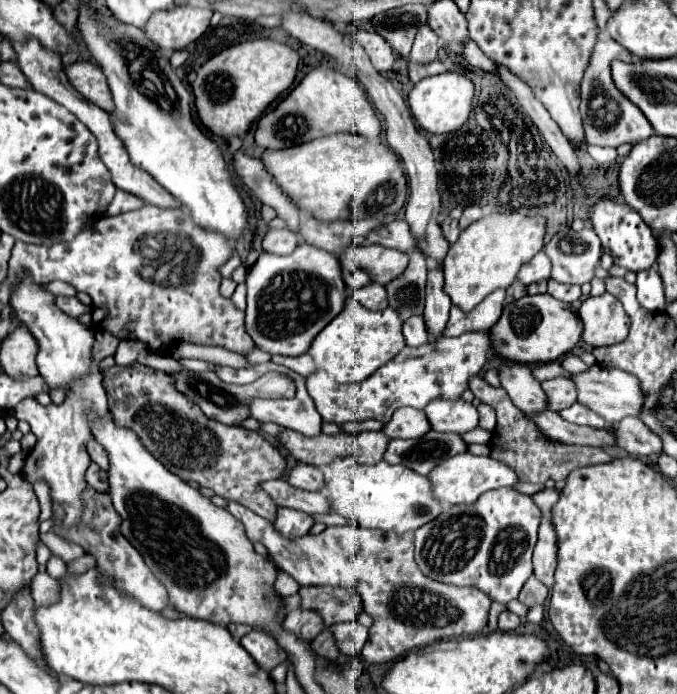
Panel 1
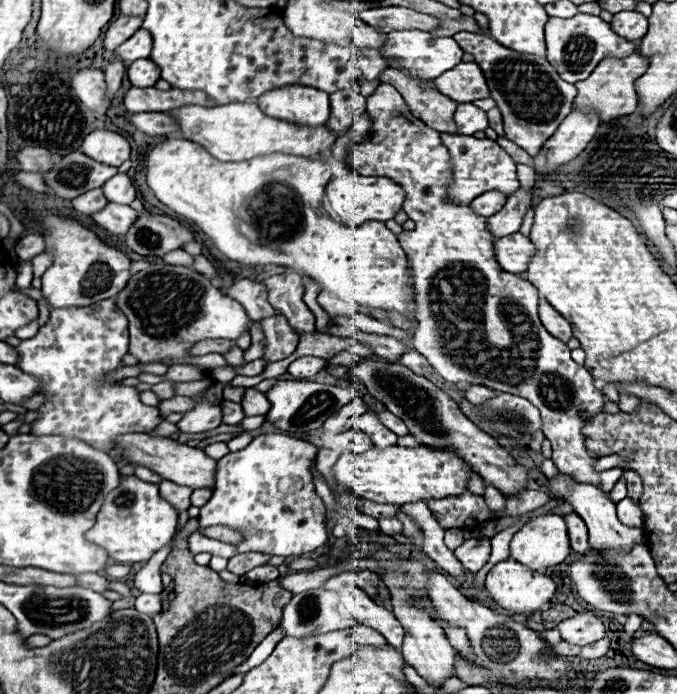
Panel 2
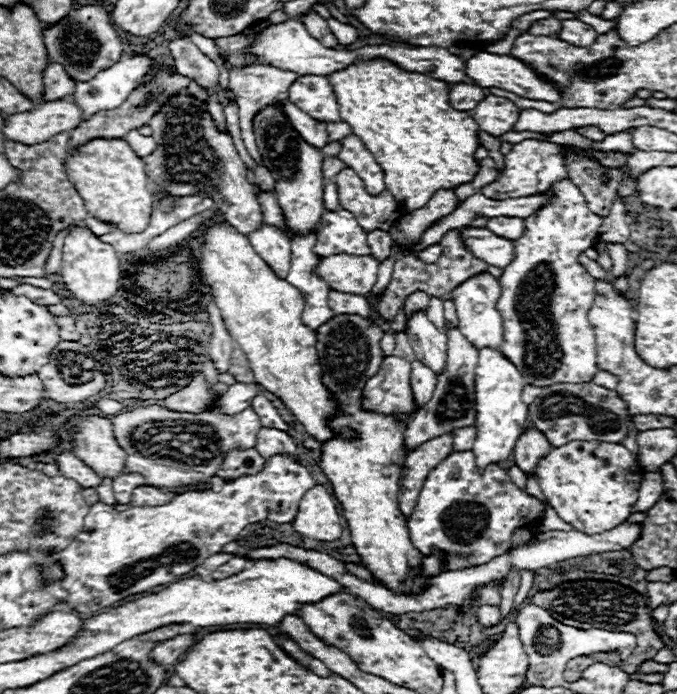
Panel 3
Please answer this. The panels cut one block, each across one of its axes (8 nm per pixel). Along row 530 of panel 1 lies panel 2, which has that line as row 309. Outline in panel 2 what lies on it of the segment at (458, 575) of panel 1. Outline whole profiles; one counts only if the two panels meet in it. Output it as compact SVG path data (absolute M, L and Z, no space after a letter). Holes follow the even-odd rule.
M380 84L368 98L366 98L366 114L370 116L372 120L372 126L368 128L366 132L366 138L364 142L360 144L354 144L350 146L348 150L348 158L346 162L350 164L350 168L360 174L360 176L386 176L386 178L392 178L396 184L400 184L404 190L406 190L406 200L404 200L404 206L402 210L408 214L410 220L416 222L416 228L410 230L410 232L402 232L398 236L398 242L400 246L404 248L404 252L408 254L410 262L412 262L412 268L414 268L414 300L416 300L416 320L418 320L418 326L416 326L416 332L414 332L414 350L420 352L430 364L432 368L436 370L436 374L440 374L446 382L466 382L466 384L480 384L480 386L488 386L492 390L498 390L498 392L508 392L508 394L516 394L516 396L522 396L526 400L530 400L542 414L542 432L544 436L552 442L552 462L556 464L556 468L564 474L570 474L574 476L576 480L580 482L586 482L586 484L594 484L596 488L600 488L602 492L610 492L614 488L614 484L620 480L620 468L610 468L610 470L604 470L604 472L594 472L594 462L598 458L592 458L586 448L584 448L584 436L582 436L582 426L588 422L588 418L596 416L598 412L602 412L602 404L604 404L604 396L602 392L594 386L594 380L590 376L590 372L576 364L572 358L570 358L570 348L560 342L558 338L554 338L552 334L548 334L548 330L544 330L540 318L538 318L538 290L524 278L520 278L518 274L510 274L506 270L500 268L500 264L496 262L496 256L494 256L494 242L496 242L496 236L488 232L486 224L488 224L488 218L484 216L478 216L468 204L456 204L452 200L448 200L448 186L452 182L452 162L450 162L450 154L448 154L448 148L442 144L440 140L440 132L428 128L424 122L420 122L418 118L414 118L406 106L406 102L402 100L402 96L398 94L398 90L394 90L394 86L388 86L388 84Z

